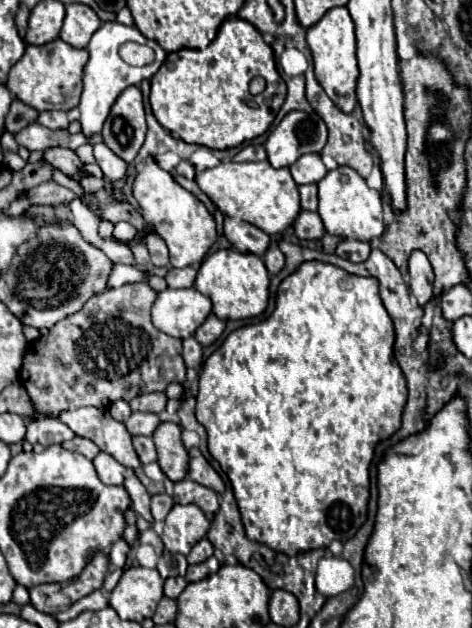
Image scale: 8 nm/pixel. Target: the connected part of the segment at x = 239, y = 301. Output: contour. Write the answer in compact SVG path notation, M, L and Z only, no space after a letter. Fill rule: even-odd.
M218 249L212 255L208 255L200 269L198 277L194 281L194 287L210 297L214 305L214 315L218 319L250 319L260 315L268 305L268 285L270 277L264 267L264 261L254 253L240 253L238 249Z

